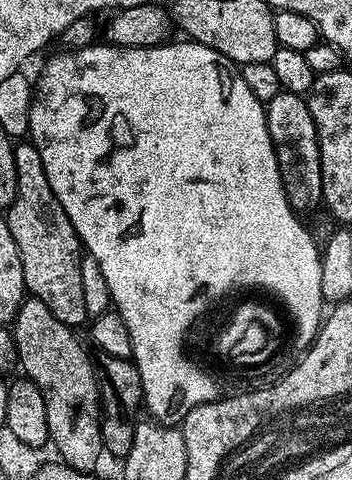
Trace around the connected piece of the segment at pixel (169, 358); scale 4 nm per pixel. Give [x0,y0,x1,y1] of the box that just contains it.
[29,41,321,426]

